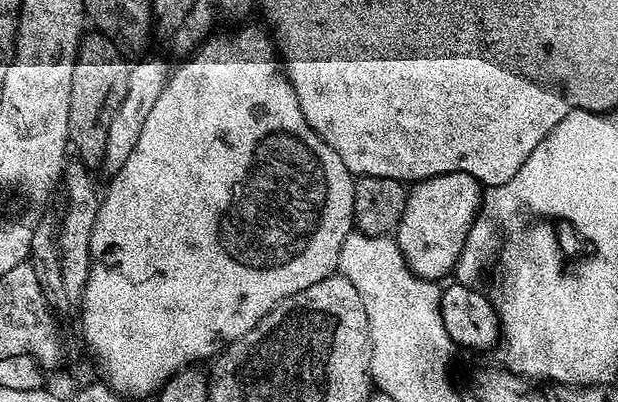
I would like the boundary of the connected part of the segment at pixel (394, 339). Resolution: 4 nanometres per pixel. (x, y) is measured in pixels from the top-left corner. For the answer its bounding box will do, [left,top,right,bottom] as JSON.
[338,231,453,373]

